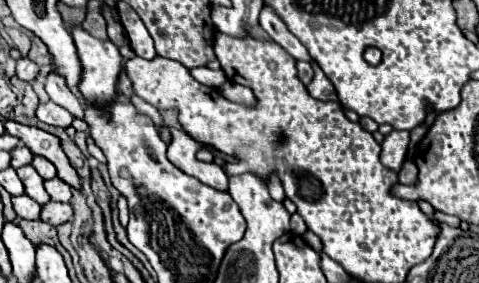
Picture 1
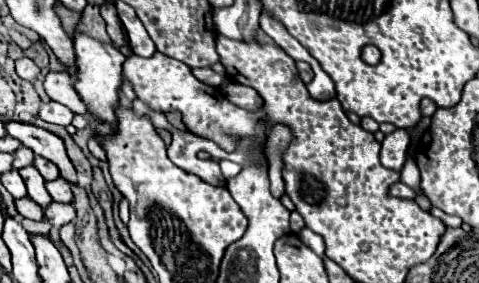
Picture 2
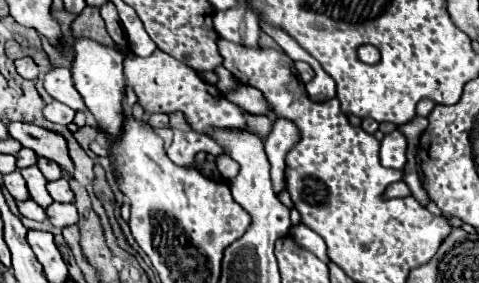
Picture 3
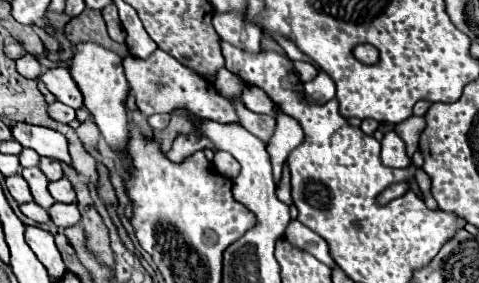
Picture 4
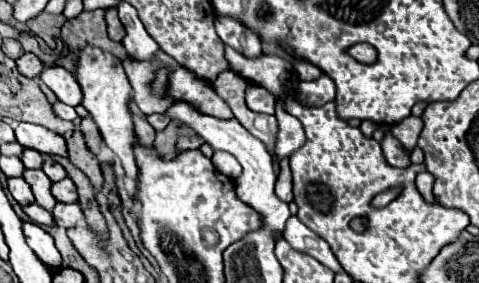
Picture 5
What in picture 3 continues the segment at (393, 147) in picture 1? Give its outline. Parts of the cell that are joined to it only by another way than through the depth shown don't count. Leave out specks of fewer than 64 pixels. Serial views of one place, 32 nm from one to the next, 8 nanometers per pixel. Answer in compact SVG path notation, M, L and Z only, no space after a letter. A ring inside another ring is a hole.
M398 130L390 132L382 140L380 148L380 160L387 168L402 168L407 163L406 157L407 140Z

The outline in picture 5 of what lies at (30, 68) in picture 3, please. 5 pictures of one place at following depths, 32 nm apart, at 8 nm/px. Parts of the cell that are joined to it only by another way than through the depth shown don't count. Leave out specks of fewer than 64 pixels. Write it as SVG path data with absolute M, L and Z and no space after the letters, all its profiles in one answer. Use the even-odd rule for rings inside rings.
M26 52L24 56L20 56L20 58L16 60L16 64L18 64L20 74L24 74L26 78L38 78L40 72L44 70L42 62L38 60L38 56L34 56L34 54L30 54L30 52Z

